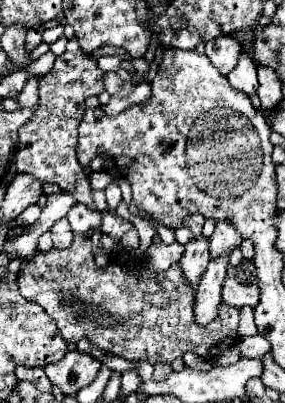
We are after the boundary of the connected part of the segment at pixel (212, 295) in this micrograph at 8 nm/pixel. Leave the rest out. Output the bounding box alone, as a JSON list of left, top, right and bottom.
[196,255,230,323]

